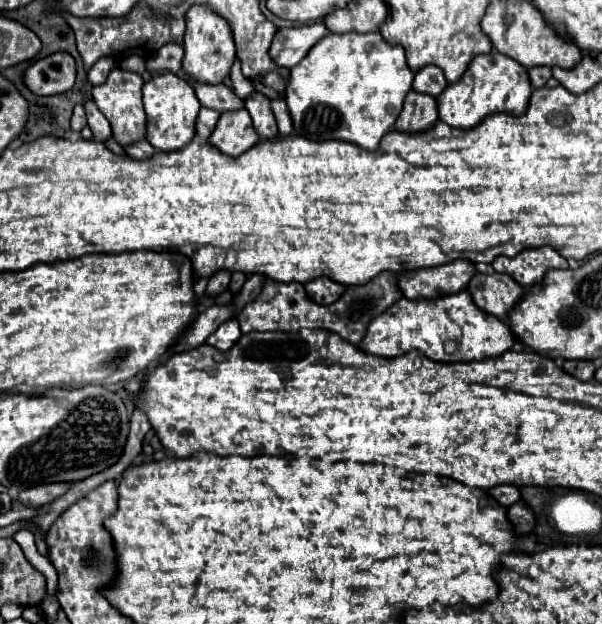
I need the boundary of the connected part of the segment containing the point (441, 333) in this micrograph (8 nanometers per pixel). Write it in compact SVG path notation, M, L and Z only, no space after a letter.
M464 290L432 300L400 298L392 310L370 322L366 336L358 346L384 358L394 358L410 350L418 350L436 362L472 362L496 358L498 354L510 350L514 342L516 336L512 334L512 328L502 318L478 310L468 290Z

